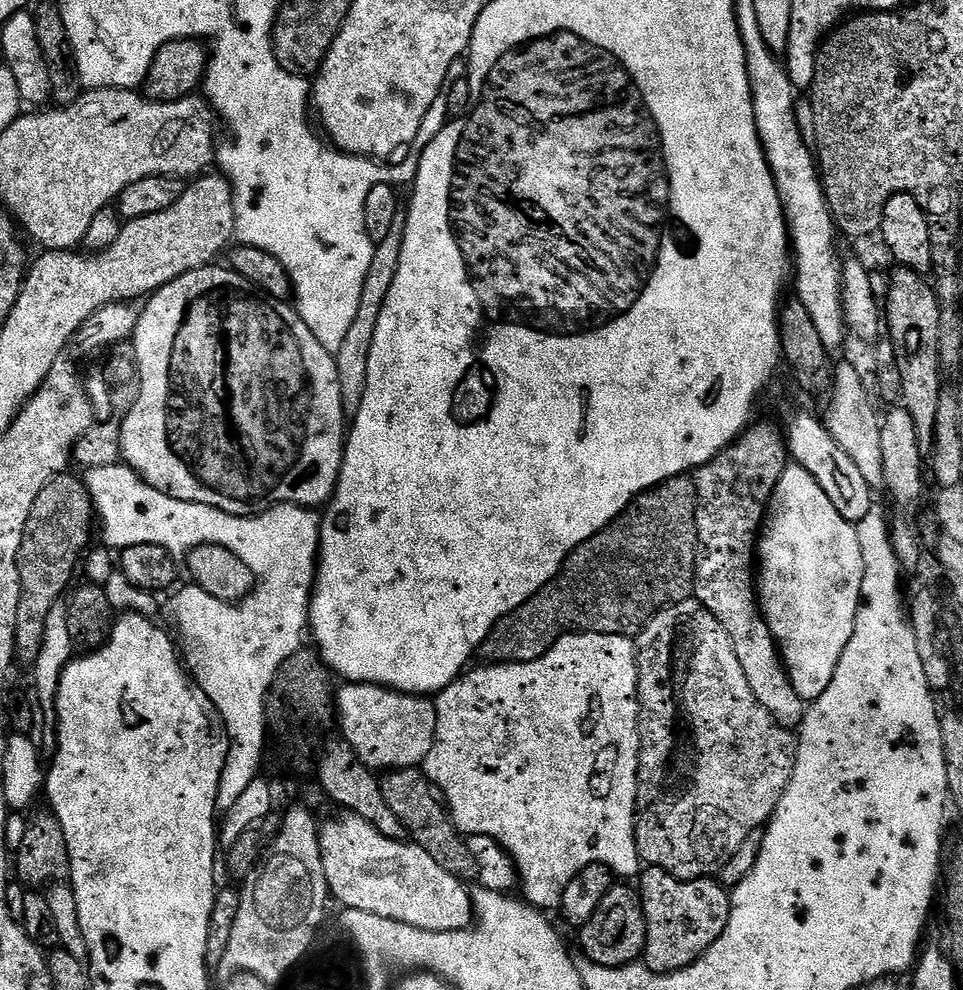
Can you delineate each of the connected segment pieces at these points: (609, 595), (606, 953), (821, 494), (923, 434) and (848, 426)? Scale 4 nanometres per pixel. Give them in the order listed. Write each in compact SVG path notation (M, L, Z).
M685 474L675 476L669 480L664 480L657 484L655 488L650 488L637 496L629 504L628 509L622 513L616 520L610 521L607 528L603 528L598 534L594 534L586 542L582 542L575 548L564 562L564 567L556 573L556 577L550 583L542 585L532 597L520 608L515 608L509 616L503 616L495 626L492 632L484 640L478 649L479 659L481 661L494 664L510 664L513 662L523 662L529 658L537 660L542 658L561 640L564 636L573 636L575 632L593 632L594 634L610 634L611 636L626 636L635 638L655 618L656 613L663 608L669 608L672 604L677 604L683 600L693 599L694 589L696 587L696 539L698 530L696 529L696 481L691 475Z
M613 883L612 888L602 898L602 906L594 910L594 918L579 929L580 944L583 955L593 960L598 966L621 968L635 964L644 955L646 942L646 918L640 905L640 893L635 887L627 888L627 883Z
M795 462L789 463L788 468L782 470L782 478L774 490L772 501L768 504L762 531L758 537L758 599L760 611L764 613L764 620L770 626L770 634L780 648L780 656L784 659L784 668L788 671L790 682L794 686L794 690L798 690L798 694L806 702L817 700L822 694L822 690L826 690L826 686L830 686L830 682L834 678L834 670L838 670L838 658L842 658L842 650L846 650L846 642L850 642L850 634L854 634L854 622L862 594L863 573L862 546L858 546L858 534L854 525L846 518L842 518L842 514L838 514L834 502L830 502L830 498L826 498L826 490L822 490L822 486L818 486L818 482L814 478L814 474L810 474L810 470L806 470Z
M893 267L892 274L887 277L887 291L882 297L882 320L886 325L887 339L891 340L894 352L897 354L898 367L901 371L901 392L899 399L902 407L914 418L914 430L918 430L920 451L931 453L934 442L934 422L938 422L938 402L942 385L940 385L940 300L936 289L931 283L924 281L925 277L913 268Z
M852 364L835 365L832 374L832 387L827 393L828 409L822 415L822 423L828 433L846 450L846 454L858 466L862 478L866 478L868 485L874 490L883 489L884 475L882 474L882 434L880 433L881 417L876 416L876 408L868 397L870 388L860 377L860 372Z

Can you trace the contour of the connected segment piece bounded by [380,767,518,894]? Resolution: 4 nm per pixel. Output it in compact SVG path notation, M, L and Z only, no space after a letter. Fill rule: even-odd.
M419 767L388 770L380 776L382 798L402 822L411 843L417 844L442 870L450 870L458 879L486 890L511 893L518 884L516 864L504 847L489 836L469 836L455 827L445 805L438 799L433 785Z

